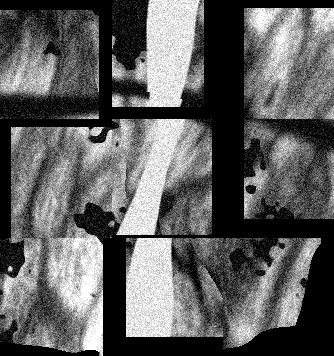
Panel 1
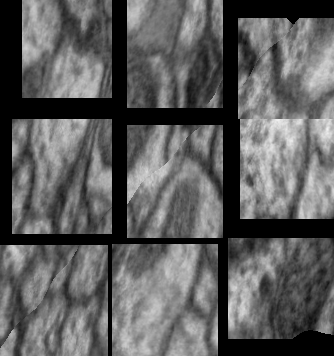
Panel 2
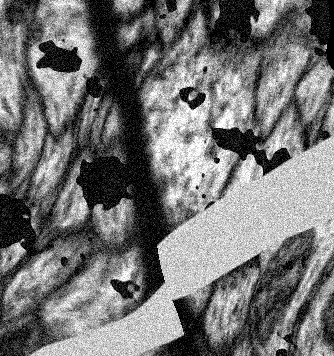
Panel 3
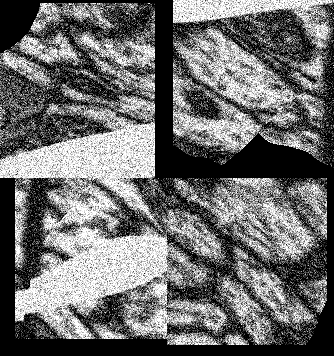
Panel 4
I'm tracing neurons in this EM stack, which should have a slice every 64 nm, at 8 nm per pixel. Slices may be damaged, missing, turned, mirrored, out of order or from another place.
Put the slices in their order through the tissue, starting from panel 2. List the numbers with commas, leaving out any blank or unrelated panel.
2, 4, 1, 3

